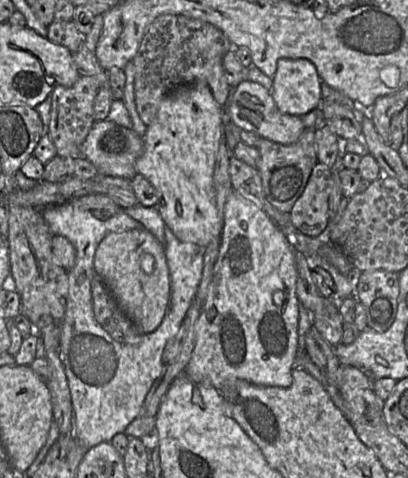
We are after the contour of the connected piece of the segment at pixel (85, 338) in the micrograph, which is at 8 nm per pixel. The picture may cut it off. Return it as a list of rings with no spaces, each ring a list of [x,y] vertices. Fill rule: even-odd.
[[[72,200],[43,208],[42,214],[53,235],[66,237],[75,247],[76,262],[68,271],[66,310],[60,335],[59,358],[65,370],[75,418],[75,437],[87,449],[111,442],[118,433],[139,417],[148,392],[162,370],[162,355],[171,338],[179,331],[197,293],[202,277],[205,247],[180,241],[165,225],[164,251],[169,271],[170,299],[167,311],[157,329],[141,335],[137,344],[113,339],[97,322],[92,301],[91,282],[96,276],[94,256],[100,241],[109,233],[144,228],[125,211],[102,221],[89,211],[79,209]]]

